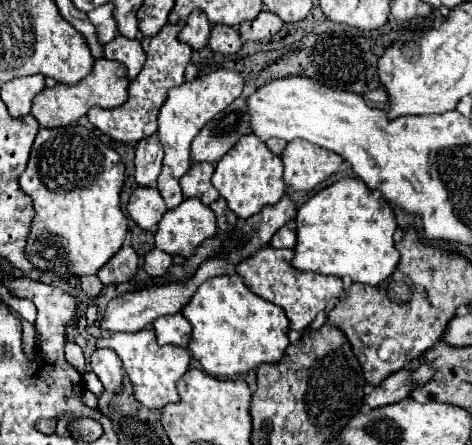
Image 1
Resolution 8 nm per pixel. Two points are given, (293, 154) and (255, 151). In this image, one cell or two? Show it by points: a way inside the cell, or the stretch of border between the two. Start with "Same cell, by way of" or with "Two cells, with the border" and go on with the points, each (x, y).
Two cells, with the border (287, 142), (286, 148), (282, 151), (280, 157), (283, 163), (283, 178), (289, 190)

